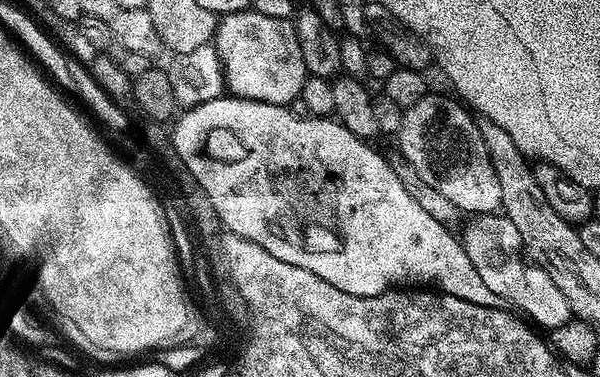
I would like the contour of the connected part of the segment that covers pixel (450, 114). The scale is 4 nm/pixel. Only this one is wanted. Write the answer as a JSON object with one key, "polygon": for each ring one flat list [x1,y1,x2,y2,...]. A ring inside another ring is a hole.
{"polygon":[[428,92,416,104,405,107,396,141,405,163,416,168,417,175,456,204,461,213,495,213,502,204,500,180,492,166,481,125,459,99,452,98]]}

